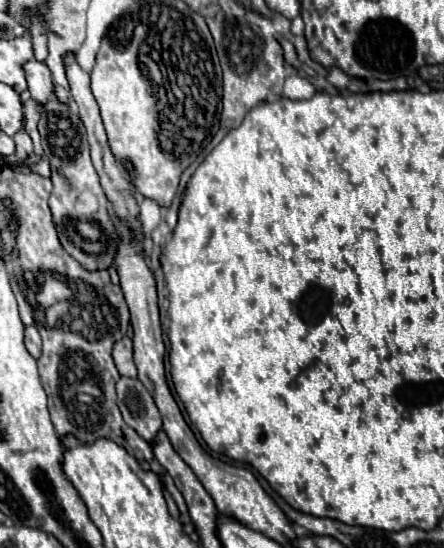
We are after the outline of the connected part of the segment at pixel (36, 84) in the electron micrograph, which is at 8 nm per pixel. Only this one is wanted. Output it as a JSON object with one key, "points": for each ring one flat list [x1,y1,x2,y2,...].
{"points":[[28,60,24,64,24,74,26,74,26,82,28,82,28,90,30,90,32,98,36,102,44,104,48,100,48,96,52,94,52,76,50,76,50,70,46,68,44,62]]}

